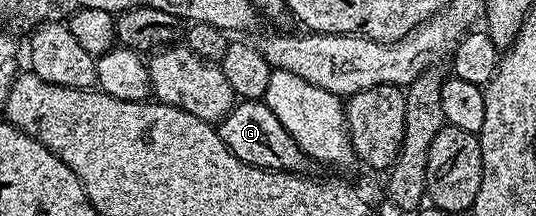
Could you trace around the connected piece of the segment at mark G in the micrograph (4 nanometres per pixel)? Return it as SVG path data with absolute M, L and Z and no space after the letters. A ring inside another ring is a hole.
M239 100L231 113L219 121L217 131L221 142L225 142L228 150L244 164L296 174L306 173L307 167L312 167L313 162L303 153L301 146L293 142L289 130L277 122L277 114L273 114L273 110L269 110L269 106L262 100Z

